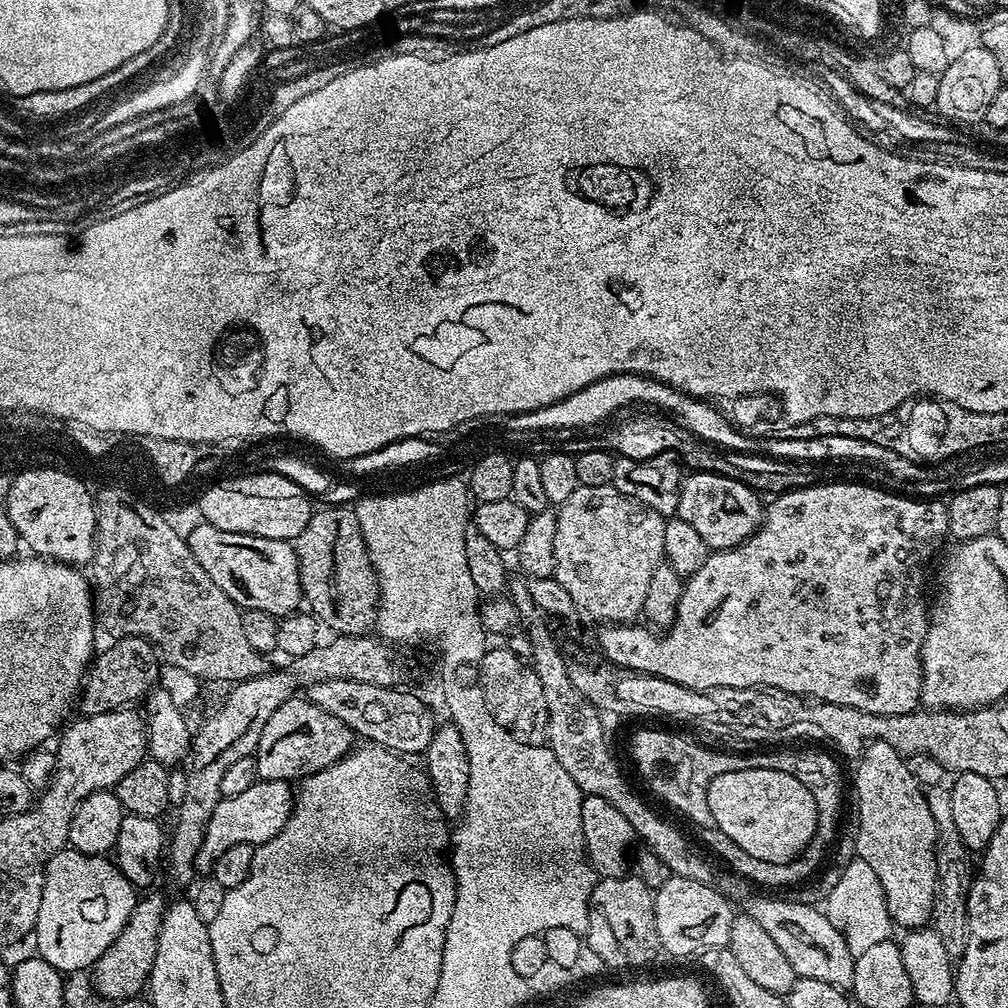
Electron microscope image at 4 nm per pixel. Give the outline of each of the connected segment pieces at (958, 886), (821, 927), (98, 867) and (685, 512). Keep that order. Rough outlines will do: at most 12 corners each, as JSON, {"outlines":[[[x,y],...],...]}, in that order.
{"outlines":[[[928,788],[936,827],[931,923],[963,956],[974,860],[954,826],[950,791]],[[715,881],[797,978],[851,989],[856,957],[819,907]],[[108,856],[48,859],[34,941],[91,969],[136,909]],[[726,474],[683,477],[678,516],[712,550],[763,525],[761,493]]]}

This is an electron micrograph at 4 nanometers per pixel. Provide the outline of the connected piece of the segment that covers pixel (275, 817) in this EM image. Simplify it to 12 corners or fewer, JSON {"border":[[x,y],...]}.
{"border":[[257,779],[210,814],[197,873],[259,846],[292,816],[286,780]]}

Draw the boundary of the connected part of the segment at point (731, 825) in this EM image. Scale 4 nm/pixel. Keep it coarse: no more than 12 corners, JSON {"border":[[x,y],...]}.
{"border":[[732,768],[708,787],[713,825],[789,864],[820,810],[798,778]]}

